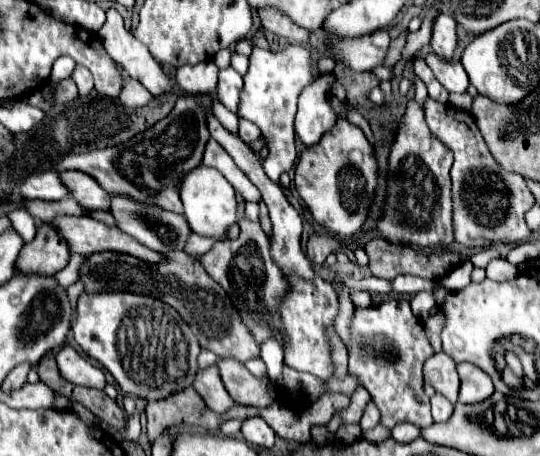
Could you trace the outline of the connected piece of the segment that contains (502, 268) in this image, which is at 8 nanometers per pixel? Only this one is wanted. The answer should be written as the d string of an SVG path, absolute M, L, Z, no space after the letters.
M501 257L493 259L485 271L487 278L498 282L514 279L519 273L516 266L509 263L507 259L501 259Z

